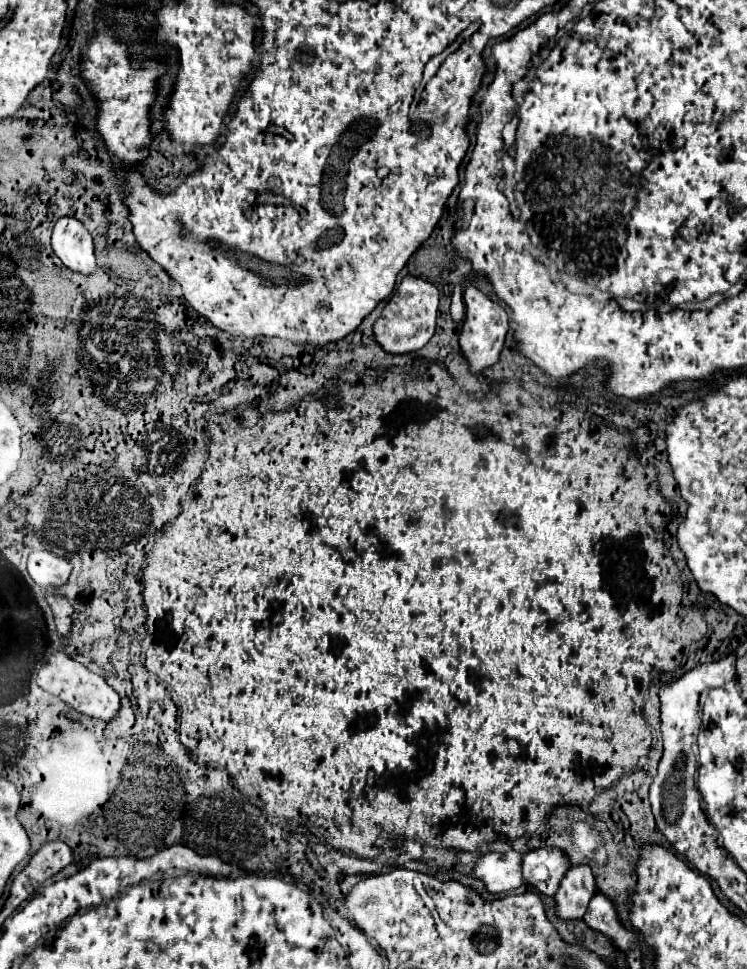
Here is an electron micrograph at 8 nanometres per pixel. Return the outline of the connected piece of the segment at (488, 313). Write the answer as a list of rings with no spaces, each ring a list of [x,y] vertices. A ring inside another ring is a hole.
[[[468,286],[463,294],[465,304],[465,318],[463,320],[460,334],[458,336],[458,344],[461,346],[461,352],[465,354],[465,358],[471,364],[473,372],[481,372],[487,366],[493,366],[499,360],[501,348],[505,344],[505,336],[507,336],[507,314],[505,310],[491,302],[479,288]]]

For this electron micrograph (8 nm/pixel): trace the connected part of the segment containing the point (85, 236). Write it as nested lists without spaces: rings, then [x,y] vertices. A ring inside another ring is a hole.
[[[71,216],[57,220],[53,228],[53,250],[73,272],[89,276],[97,268],[93,236],[79,220]]]

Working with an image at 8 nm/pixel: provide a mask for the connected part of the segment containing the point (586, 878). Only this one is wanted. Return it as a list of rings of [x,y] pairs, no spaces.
[[[589,864],[571,866],[555,894],[557,916],[563,920],[583,918],[587,904],[591,902],[595,892],[597,892],[597,884],[591,866]]]

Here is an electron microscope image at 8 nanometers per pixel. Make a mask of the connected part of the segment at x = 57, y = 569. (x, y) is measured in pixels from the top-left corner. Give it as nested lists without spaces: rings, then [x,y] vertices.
[[[31,552],[27,558],[27,570],[43,590],[57,590],[67,582],[71,564],[51,552]]]

